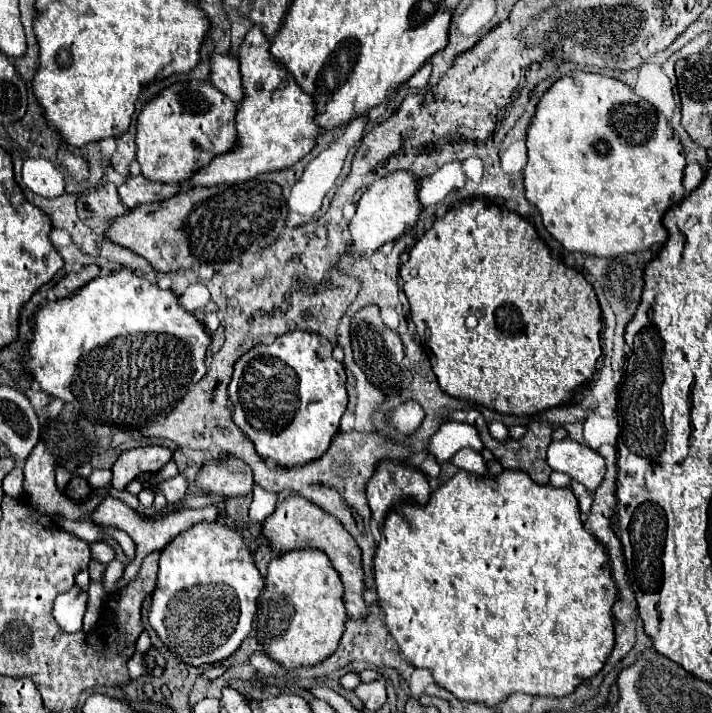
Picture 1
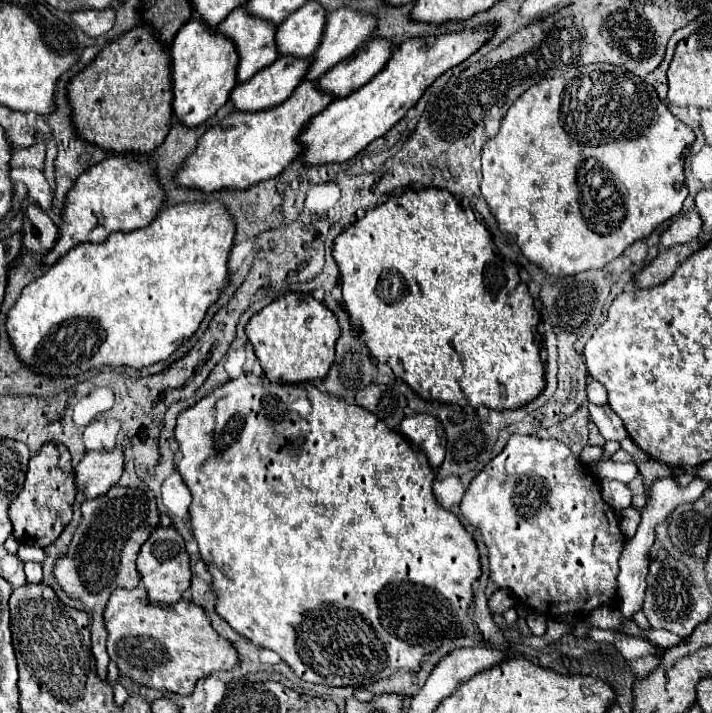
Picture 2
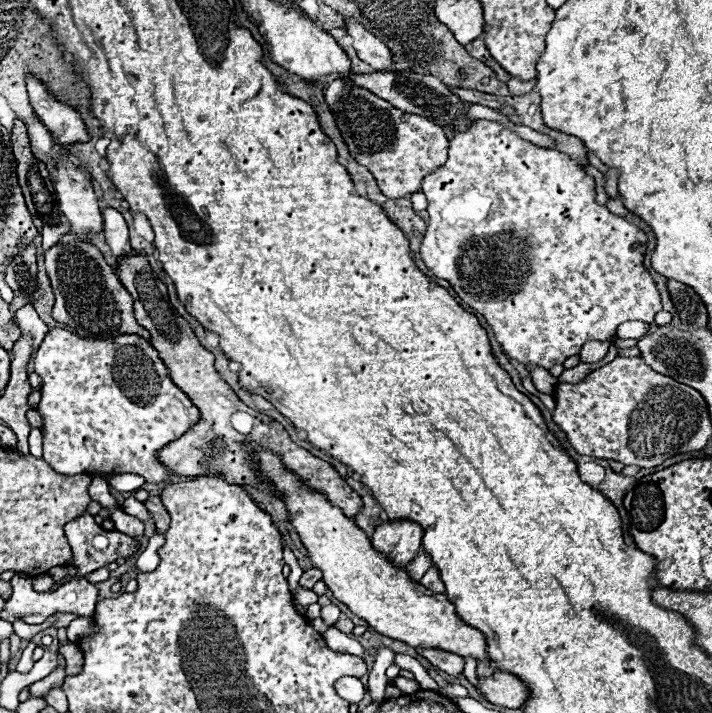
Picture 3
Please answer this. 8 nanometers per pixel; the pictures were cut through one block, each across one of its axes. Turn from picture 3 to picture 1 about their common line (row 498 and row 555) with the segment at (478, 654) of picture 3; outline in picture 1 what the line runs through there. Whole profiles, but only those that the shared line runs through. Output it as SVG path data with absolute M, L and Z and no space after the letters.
M302 548L282 554L280 558L268 564L266 586L260 596L260 610L258 610L258 642L264 644L266 654L276 662L280 662L284 668L314 666L326 660L338 648L340 636L344 632L344 622L348 618L342 596L344 596L342 580L322 550Z

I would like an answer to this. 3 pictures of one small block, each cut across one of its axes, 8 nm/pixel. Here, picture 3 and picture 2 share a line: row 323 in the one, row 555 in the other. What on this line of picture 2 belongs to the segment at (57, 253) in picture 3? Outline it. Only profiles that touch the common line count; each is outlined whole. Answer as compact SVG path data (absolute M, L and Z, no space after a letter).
M114 486L106 496L96 500L86 500L82 504L82 520L74 532L68 552L60 556L54 564L54 576L62 590L84 604L86 612L92 616L90 624L91 650L96 658L98 678L106 680L110 658L106 654L106 630L102 612L106 602L116 588L136 588L140 578L136 574L136 554L152 530L158 528L158 508L152 492L140 492L134 488Z

